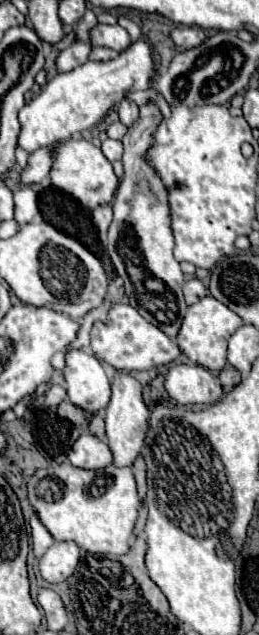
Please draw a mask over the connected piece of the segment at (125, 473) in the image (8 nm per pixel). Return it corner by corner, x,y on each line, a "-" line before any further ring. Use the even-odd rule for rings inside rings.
65,462
37,470
27,484
27,492
41,524
45,524
57,542
73,540
89,554
121,556
129,550
133,524
141,506
131,468
109,464
103,470
81,470

